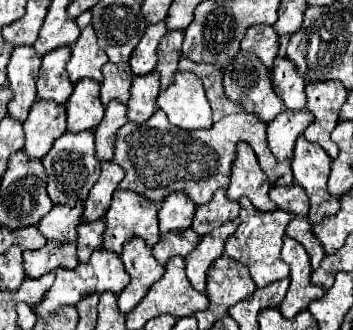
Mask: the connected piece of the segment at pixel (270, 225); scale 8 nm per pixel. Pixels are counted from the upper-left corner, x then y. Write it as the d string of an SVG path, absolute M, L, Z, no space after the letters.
M245 197L239 201L239 205L241 205L241 213L239 213L241 225L227 239L227 243L225 243L225 255L231 257L233 261L243 263L249 269L249 275L255 281L257 289L261 289L261 287L265 287L269 283L275 283L279 279L289 277L289 265L285 265L279 259L279 253L281 253L281 243L283 243L285 227L287 227L287 223L289 223L289 219L293 215L289 215L287 211L281 211L281 209L269 211L269 213L257 211L257 209L253 209L253 205L249 203L249 199L245 199Z

